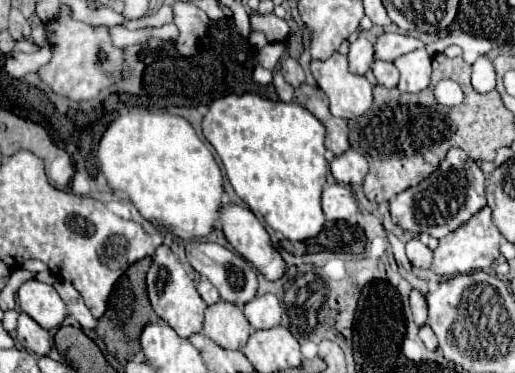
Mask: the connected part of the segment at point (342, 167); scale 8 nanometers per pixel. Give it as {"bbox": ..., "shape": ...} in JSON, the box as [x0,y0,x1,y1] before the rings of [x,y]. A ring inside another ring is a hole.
{"bbox":[331,149,367,185],"shape":[[[353,149],[335,157],[331,163],[331,173],[341,185],[361,185],[367,171],[367,159]]]}

